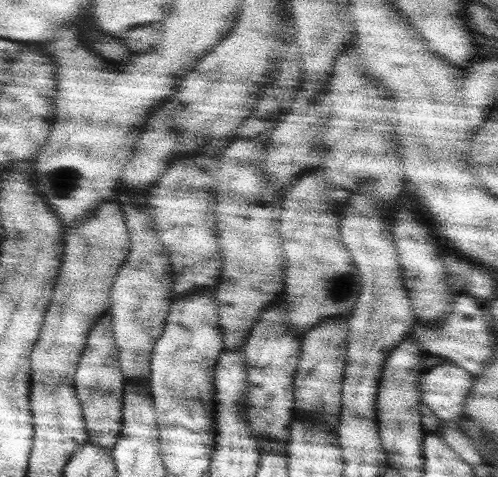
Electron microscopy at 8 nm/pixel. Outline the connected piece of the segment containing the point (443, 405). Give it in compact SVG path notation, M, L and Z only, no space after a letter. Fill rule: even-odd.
M449 361L432 366L432 370L423 376L425 406L442 421L456 421L463 414L474 377Z

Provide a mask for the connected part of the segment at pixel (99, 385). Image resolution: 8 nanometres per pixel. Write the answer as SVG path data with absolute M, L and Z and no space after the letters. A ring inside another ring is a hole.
M106 313L100 322L92 327L88 335L88 344L80 359L80 368L76 369L76 394L80 396L80 404L84 404L84 420L88 420L88 434L94 443L112 452L123 430L124 391L127 390L128 379L124 377L122 365L119 363L119 349L115 342L112 315Z

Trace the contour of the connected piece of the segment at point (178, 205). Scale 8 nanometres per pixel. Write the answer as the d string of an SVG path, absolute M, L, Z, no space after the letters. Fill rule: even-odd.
M198 152L194 156L174 160L166 170L166 174L158 179L158 184L153 186L150 196L152 196L152 208L156 208L156 233L172 251L170 256L172 267L175 269L172 276L176 277L174 295L182 297L204 287L216 287L222 270L222 254L216 244L217 194L198 194ZM174 246L184 246L184 250L174 250ZM206 260L208 262L204 264L200 262ZM199 263L200 268L198 268Z

